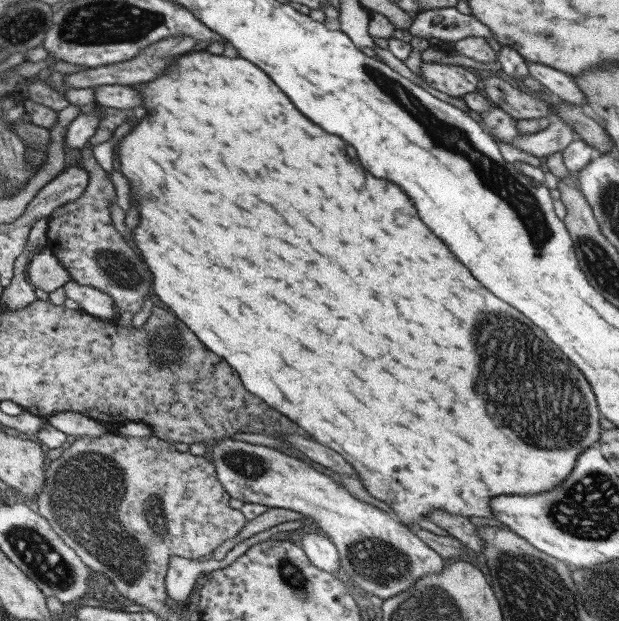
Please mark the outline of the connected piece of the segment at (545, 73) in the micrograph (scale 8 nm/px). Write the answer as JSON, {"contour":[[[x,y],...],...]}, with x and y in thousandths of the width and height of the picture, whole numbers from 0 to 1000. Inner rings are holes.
{"contour":[[[847,98],[855,122],[872,132],[884,145],[889,145],[898,158],[918,167],[926,167],[926,171],[937,172],[945,167],[942,147],[935,143],[926,124],[871,100]]]}

